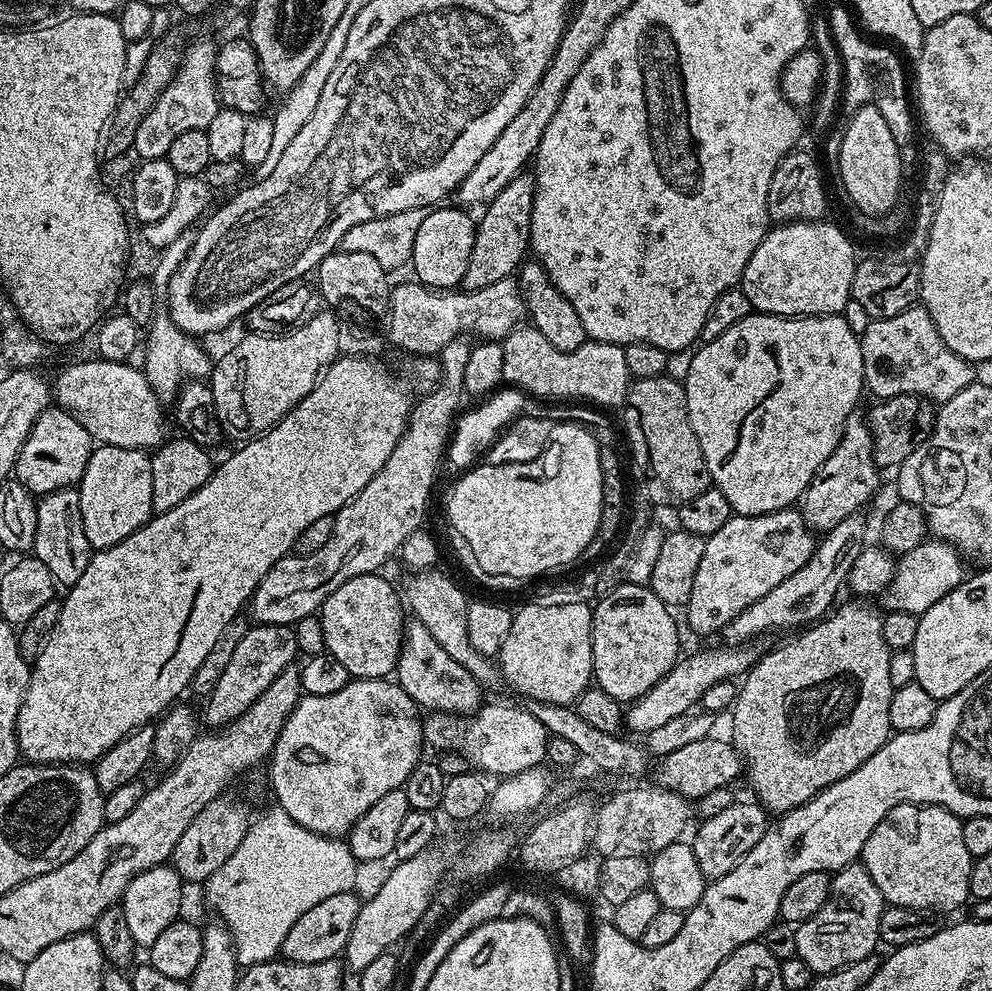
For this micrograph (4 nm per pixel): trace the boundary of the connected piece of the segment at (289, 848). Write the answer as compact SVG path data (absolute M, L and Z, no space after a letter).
M279 806L265 814L261 820L253 819L248 825L246 838L242 838L242 846L210 874L210 878L202 885L204 900L217 912L219 919L228 927L232 941L236 947L237 965L247 966L261 964L267 960L275 960L281 955L280 947L290 934L290 926L306 914L306 910L318 906L325 898L334 894L353 891L356 884L356 868L358 862L348 849L343 839L331 836L320 836L317 832L308 832L286 810Z

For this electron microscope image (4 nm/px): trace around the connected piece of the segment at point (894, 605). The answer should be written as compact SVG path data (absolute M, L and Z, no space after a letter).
M935 538L924 540L914 546L914 550L903 553L895 561L896 572L882 594L885 609L888 612L904 611L919 617L926 610L930 610L930 606L934 606L938 598L950 594L950 590L954 590L965 580L963 563L965 561L952 545Z

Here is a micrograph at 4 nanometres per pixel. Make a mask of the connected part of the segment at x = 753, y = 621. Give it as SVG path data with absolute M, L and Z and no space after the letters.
M857 514L838 522L834 530L823 533L819 537L816 551L813 552L810 562L802 566L790 578L782 578L770 594L758 598L738 618L734 618L724 628L723 639L728 644L746 644L755 641L755 636L764 630L776 630L780 626L794 626L800 628L811 625L813 622L828 615L830 609L837 603L836 595L847 585L850 566L854 566L854 558L866 547L864 540L863 515Z

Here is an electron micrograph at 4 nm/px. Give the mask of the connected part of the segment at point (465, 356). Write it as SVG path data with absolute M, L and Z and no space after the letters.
M458 335L440 348L440 383L413 403L408 413L408 425L404 427L402 438L398 438L398 446L390 450L386 466L382 466L357 496L336 513L330 542L309 556L284 556L252 591L250 616L256 624L294 626L302 618L317 615L326 598L334 594L342 582L350 582L350 578L362 574L379 573L383 569L380 567L399 553L402 542L423 525L420 523L428 512L432 483L436 480L440 462L442 466L445 459L449 437L461 411L462 370L466 370L472 347L463 335Z

